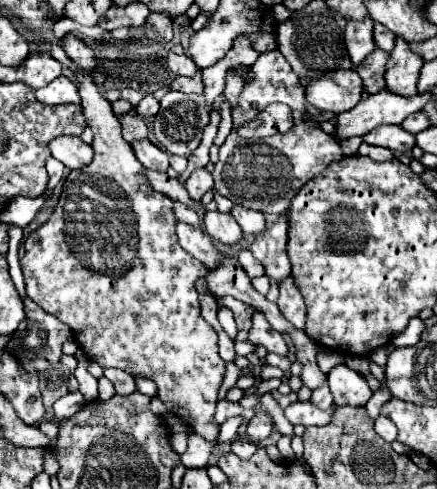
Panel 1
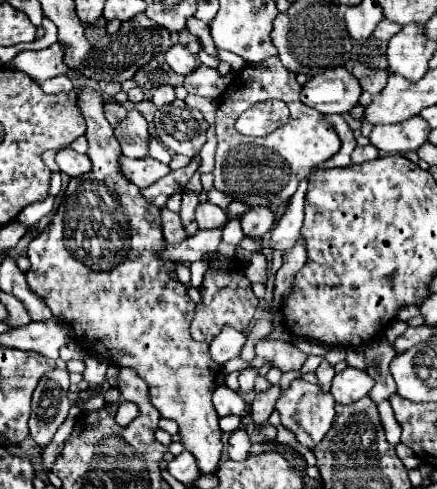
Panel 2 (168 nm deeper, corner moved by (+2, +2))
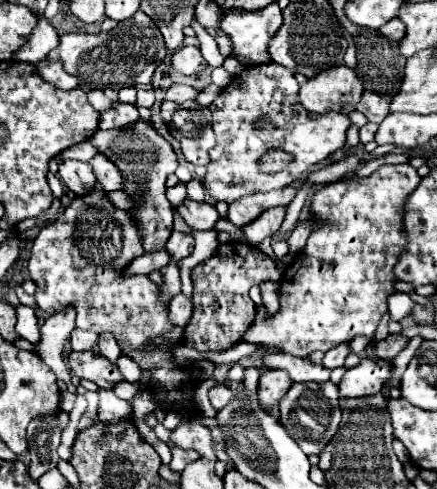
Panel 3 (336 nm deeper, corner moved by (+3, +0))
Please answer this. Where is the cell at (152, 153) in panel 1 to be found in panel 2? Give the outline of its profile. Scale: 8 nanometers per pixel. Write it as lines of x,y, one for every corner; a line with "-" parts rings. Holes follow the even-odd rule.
130,109
126,119
122,119
118,127
114,127
114,135
118,137
122,155
132,159
148,155
148,123
136,109

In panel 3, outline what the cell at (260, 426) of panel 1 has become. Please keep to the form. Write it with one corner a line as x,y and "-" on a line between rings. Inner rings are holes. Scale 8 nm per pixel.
265,371
257,387
257,397
261,407
271,409
273,405
277,405
279,399
289,391
291,383
293,381
289,379
289,375
285,375
285,371

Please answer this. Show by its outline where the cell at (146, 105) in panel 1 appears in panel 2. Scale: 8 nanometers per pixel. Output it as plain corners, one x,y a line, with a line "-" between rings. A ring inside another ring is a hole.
162,85
162,87
156,89
156,93
154,93
154,97
152,97
152,103
154,103
156,107
162,107
162,105
172,103
174,99
176,99
174,87
172,87
172,85

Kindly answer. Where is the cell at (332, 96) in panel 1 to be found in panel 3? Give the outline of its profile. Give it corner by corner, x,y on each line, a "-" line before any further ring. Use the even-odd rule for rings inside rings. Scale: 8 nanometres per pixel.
339,65
307,79
307,83
299,91
299,101
307,111
313,113
337,111
349,115
351,111
355,111
361,93
363,83
361,79
357,79
355,71

